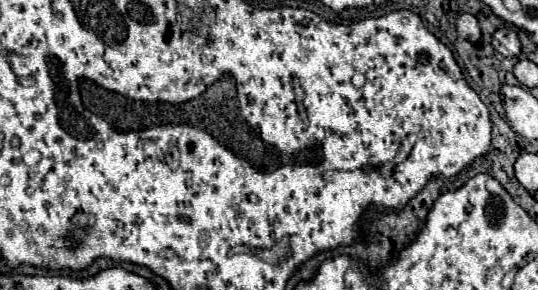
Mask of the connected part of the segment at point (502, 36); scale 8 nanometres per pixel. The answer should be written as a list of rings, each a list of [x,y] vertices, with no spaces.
[[[501,26],[495,30],[493,34],[493,40],[491,40],[493,48],[507,56],[507,58],[513,58],[513,56],[519,56],[521,54],[521,44],[519,44],[519,38],[515,34],[515,30],[511,30],[509,26]]]

